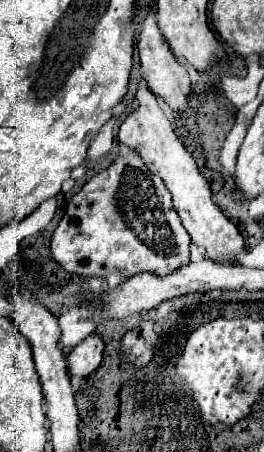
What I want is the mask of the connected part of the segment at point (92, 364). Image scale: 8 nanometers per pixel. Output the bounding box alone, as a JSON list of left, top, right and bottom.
[68,333,104,379]

